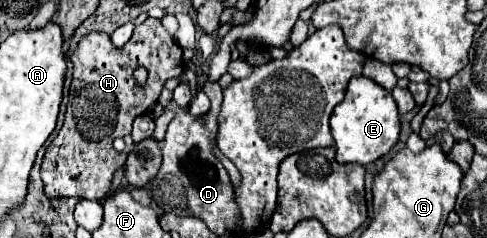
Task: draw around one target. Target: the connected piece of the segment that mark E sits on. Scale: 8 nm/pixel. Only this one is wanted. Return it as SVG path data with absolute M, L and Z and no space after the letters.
M367 77L351 79L345 91L345 99L333 109L331 115L331 133L335 139L337 161L369 165L391 151L391 147L399 141L399 131L399 111L391 91L379 87Z

